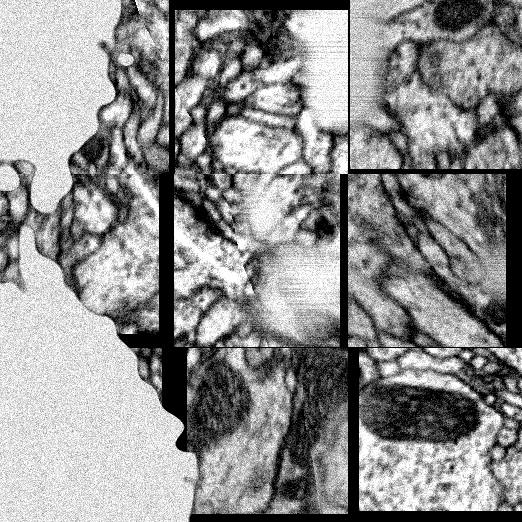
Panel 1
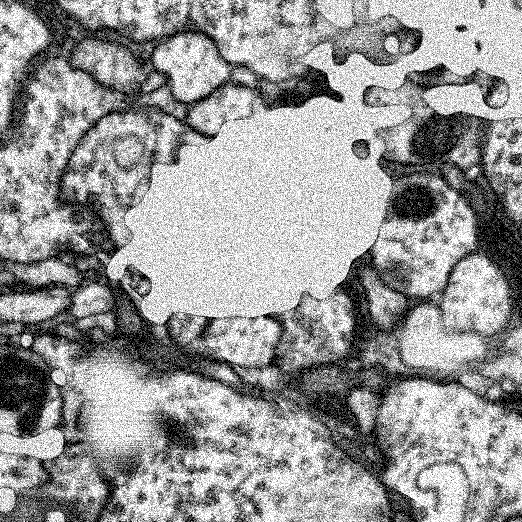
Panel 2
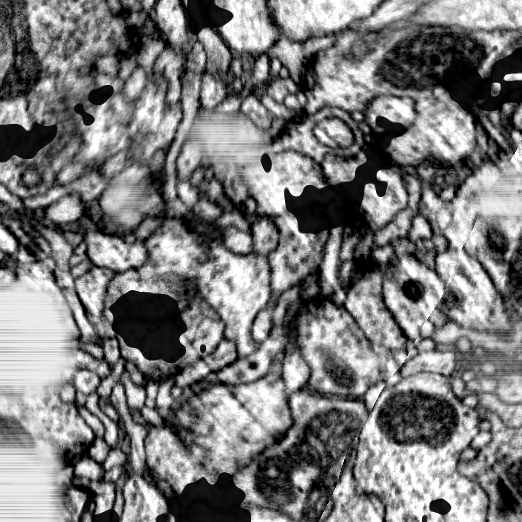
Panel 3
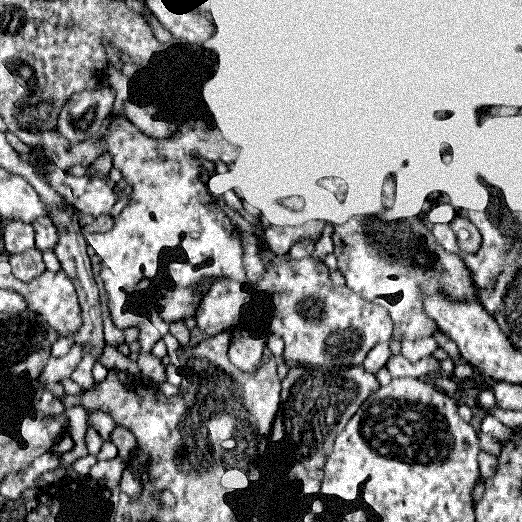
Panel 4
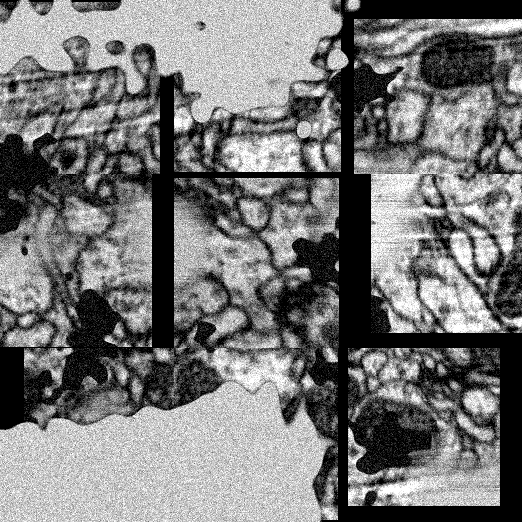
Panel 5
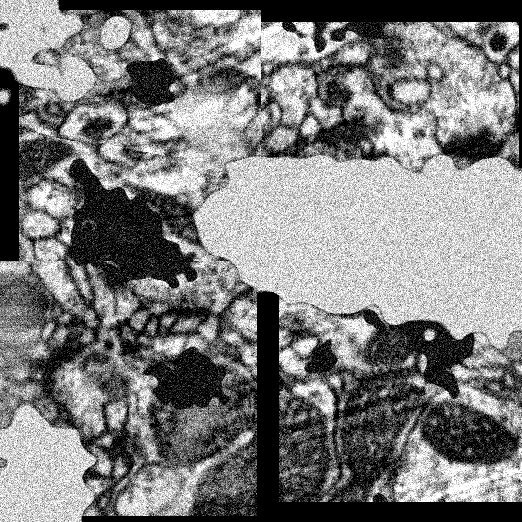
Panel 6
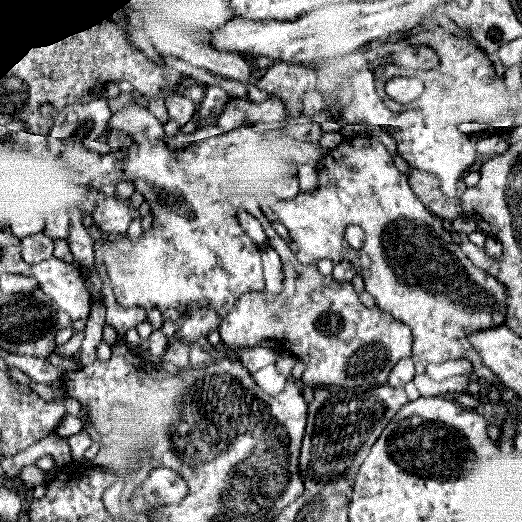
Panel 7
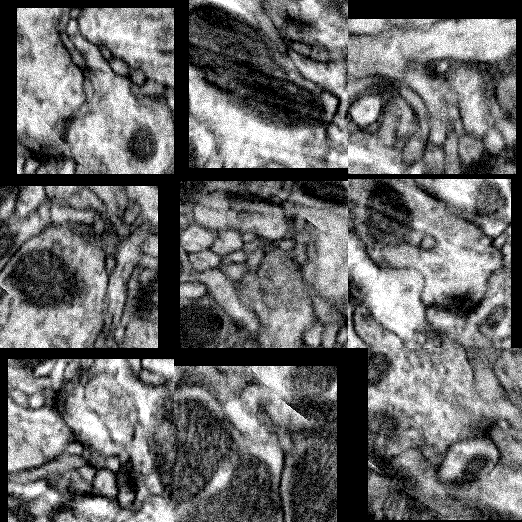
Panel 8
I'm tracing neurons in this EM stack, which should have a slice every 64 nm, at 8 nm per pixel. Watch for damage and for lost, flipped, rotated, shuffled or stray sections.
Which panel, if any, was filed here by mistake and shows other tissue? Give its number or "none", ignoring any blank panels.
2

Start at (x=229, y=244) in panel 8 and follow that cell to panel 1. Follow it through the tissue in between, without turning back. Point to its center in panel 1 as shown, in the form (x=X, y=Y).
(x=19, y=203)

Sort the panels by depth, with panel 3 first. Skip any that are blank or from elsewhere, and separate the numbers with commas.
3, 5, 1, 4, 7, 6, 8

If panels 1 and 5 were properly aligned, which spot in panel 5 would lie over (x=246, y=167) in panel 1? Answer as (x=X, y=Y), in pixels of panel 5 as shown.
(x=241, y=183)

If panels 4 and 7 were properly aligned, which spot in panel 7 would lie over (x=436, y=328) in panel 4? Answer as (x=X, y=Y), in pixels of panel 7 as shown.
(x=461, y=345)

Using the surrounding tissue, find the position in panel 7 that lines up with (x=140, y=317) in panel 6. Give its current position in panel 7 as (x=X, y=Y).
(x=147, y=322)

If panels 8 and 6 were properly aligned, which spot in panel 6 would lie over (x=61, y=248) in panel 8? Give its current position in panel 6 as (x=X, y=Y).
(x=473, y=405)

